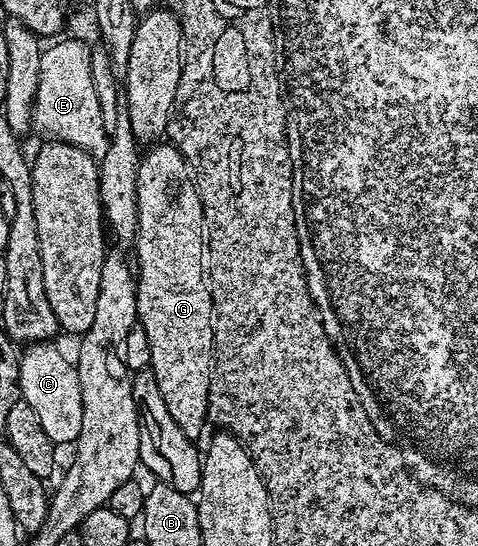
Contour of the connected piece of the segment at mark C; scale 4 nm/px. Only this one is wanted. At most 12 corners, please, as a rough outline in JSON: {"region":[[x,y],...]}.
{"region":[[53,342],[20,353],[21,399],[54,445],[83,430],[76,367]]}

